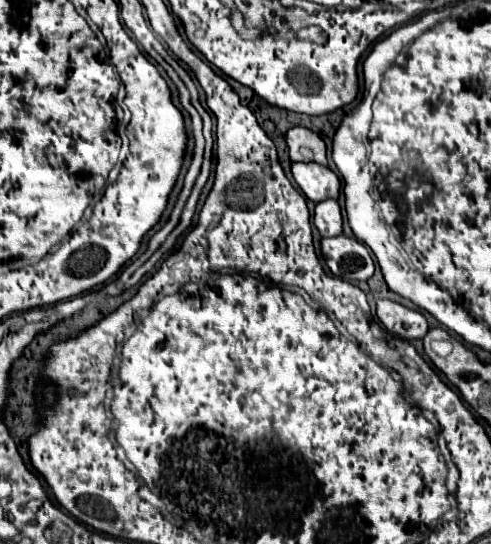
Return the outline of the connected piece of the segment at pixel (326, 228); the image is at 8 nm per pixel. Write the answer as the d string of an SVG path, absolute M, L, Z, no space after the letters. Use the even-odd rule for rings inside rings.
M334 199L320 201L314 209L314 225L322 237L336 237L342 233L342 213Z

